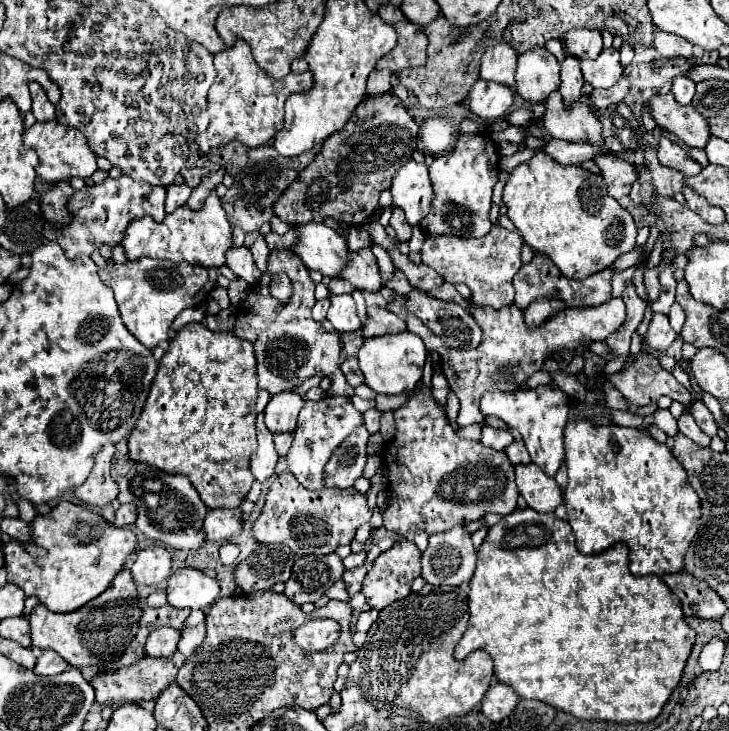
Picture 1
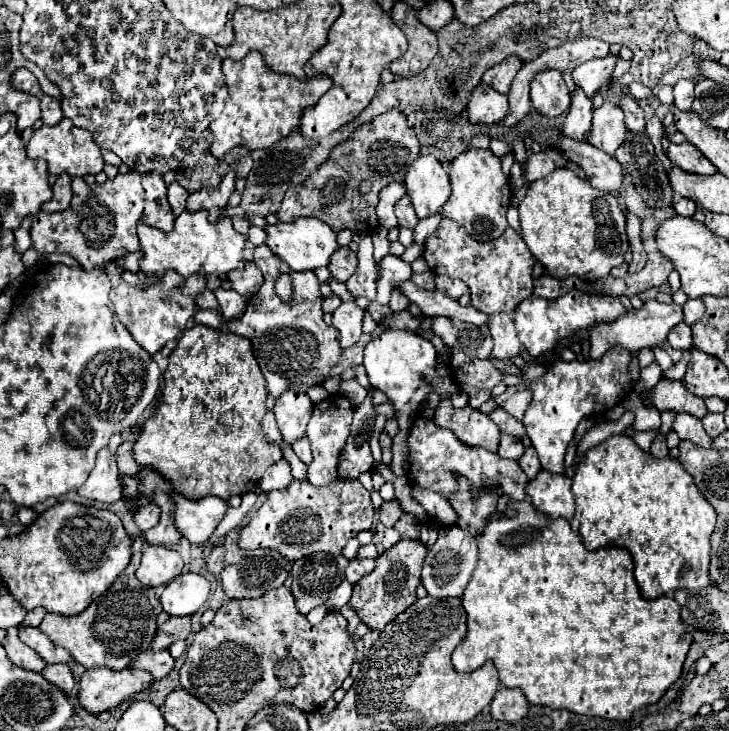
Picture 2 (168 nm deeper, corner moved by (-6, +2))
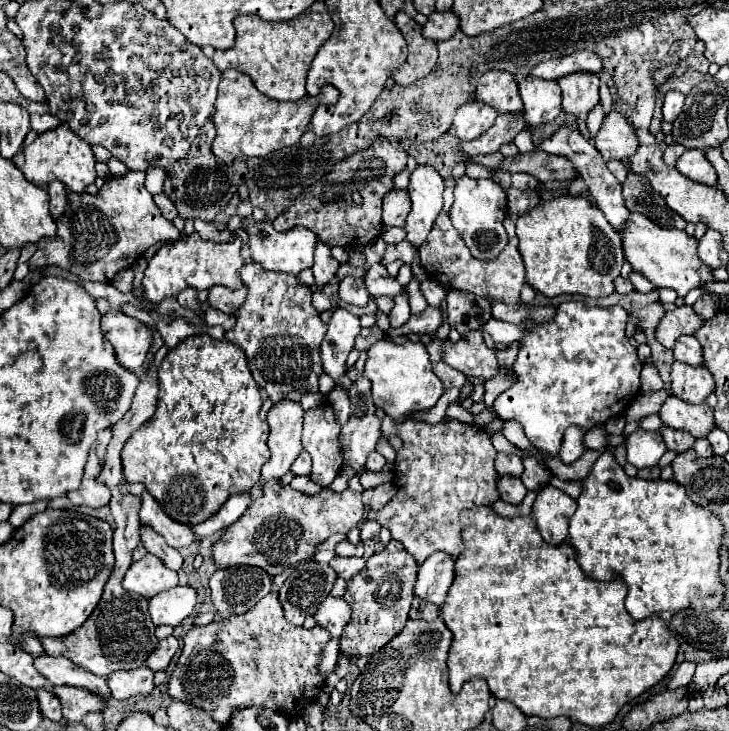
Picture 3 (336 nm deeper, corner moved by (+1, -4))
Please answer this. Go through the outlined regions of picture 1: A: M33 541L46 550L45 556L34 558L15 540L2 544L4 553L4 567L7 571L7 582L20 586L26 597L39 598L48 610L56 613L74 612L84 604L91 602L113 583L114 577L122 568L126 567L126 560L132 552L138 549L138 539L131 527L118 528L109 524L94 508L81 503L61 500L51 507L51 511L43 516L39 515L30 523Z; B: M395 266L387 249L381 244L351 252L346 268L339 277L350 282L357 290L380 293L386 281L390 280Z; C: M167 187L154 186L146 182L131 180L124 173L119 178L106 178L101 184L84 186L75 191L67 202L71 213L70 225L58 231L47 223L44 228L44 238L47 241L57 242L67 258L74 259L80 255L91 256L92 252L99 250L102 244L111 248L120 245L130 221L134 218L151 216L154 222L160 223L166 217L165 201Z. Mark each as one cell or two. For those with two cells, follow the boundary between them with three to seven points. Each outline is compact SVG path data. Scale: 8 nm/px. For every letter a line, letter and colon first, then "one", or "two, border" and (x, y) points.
A: one
B: two, border (371, 248), (377, 267), (383, 285)
C: one

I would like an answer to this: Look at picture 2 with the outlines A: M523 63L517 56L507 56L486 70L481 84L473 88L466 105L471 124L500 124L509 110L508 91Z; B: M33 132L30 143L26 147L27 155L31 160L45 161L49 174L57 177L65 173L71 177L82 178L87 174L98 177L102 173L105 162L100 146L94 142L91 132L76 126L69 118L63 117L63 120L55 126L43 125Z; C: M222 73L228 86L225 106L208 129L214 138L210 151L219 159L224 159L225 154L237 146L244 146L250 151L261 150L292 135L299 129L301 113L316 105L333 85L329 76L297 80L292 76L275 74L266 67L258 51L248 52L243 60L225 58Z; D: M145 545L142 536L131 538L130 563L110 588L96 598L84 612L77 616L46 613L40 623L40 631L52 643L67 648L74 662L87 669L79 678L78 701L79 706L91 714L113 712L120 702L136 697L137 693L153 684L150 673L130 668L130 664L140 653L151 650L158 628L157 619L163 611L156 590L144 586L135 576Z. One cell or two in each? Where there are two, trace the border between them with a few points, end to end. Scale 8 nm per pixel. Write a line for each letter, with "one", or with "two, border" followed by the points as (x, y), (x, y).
A: two, border (481, 83), (487, 84), (495, 91), (507, 95)
B: one
C: one
D: two, border (129, 667), (118, 670), (107, 666), (86, 668)

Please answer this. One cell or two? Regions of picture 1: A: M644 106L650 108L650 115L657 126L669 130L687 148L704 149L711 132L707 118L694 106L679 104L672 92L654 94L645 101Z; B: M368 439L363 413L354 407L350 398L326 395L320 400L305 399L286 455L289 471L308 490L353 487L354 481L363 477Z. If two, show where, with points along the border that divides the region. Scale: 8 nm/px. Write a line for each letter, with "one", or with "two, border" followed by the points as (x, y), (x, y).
A: one
B: two, border (363, 425), (359, 425), (354, 429), (329, 455), (322, 469), (323, 487)

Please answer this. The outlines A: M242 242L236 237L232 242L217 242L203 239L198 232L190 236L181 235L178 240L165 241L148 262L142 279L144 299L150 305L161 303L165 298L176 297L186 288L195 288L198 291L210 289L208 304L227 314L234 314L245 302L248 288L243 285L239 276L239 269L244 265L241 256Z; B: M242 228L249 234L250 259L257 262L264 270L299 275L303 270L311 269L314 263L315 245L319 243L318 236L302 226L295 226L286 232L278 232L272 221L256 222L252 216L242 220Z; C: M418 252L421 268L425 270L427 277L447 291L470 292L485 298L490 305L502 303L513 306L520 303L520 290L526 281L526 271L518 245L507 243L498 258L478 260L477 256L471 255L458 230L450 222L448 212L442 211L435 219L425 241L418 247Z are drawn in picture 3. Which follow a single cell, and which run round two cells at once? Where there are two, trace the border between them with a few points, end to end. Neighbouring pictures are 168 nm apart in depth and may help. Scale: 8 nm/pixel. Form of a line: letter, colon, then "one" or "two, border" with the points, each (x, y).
A: two, border (244, 285), (232, 289), (222, 284), (216, 284), (210, 289)
B: one
C: one

